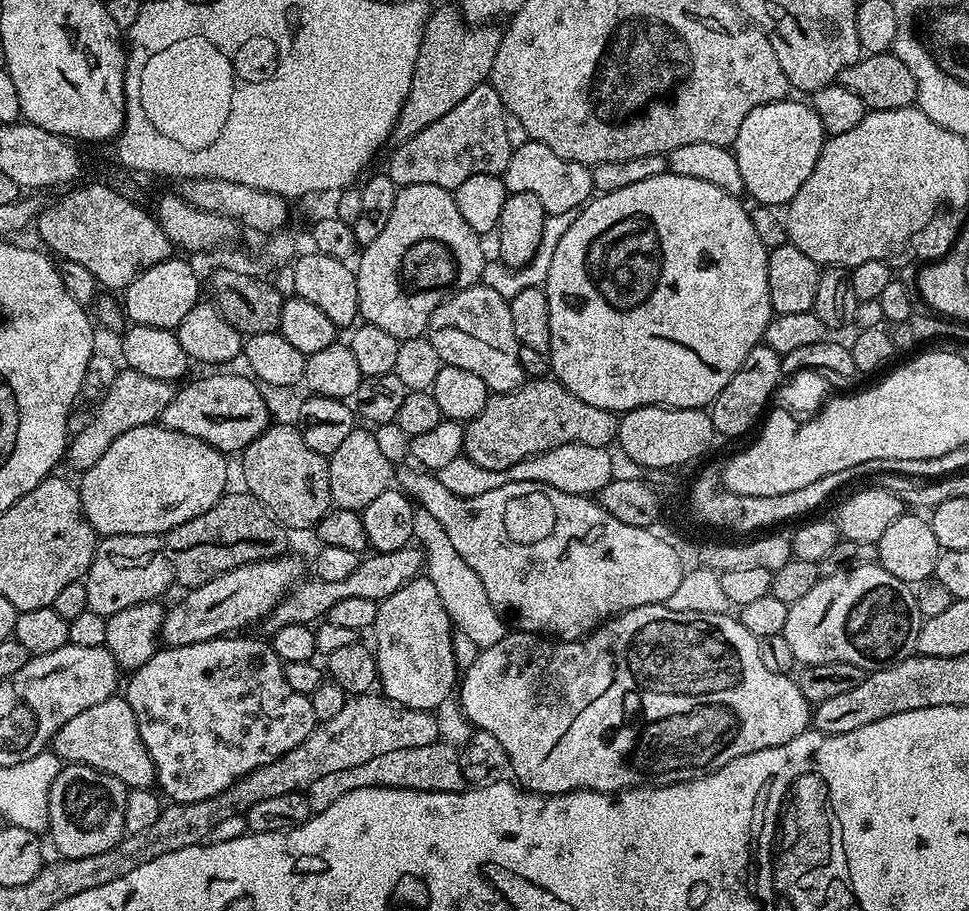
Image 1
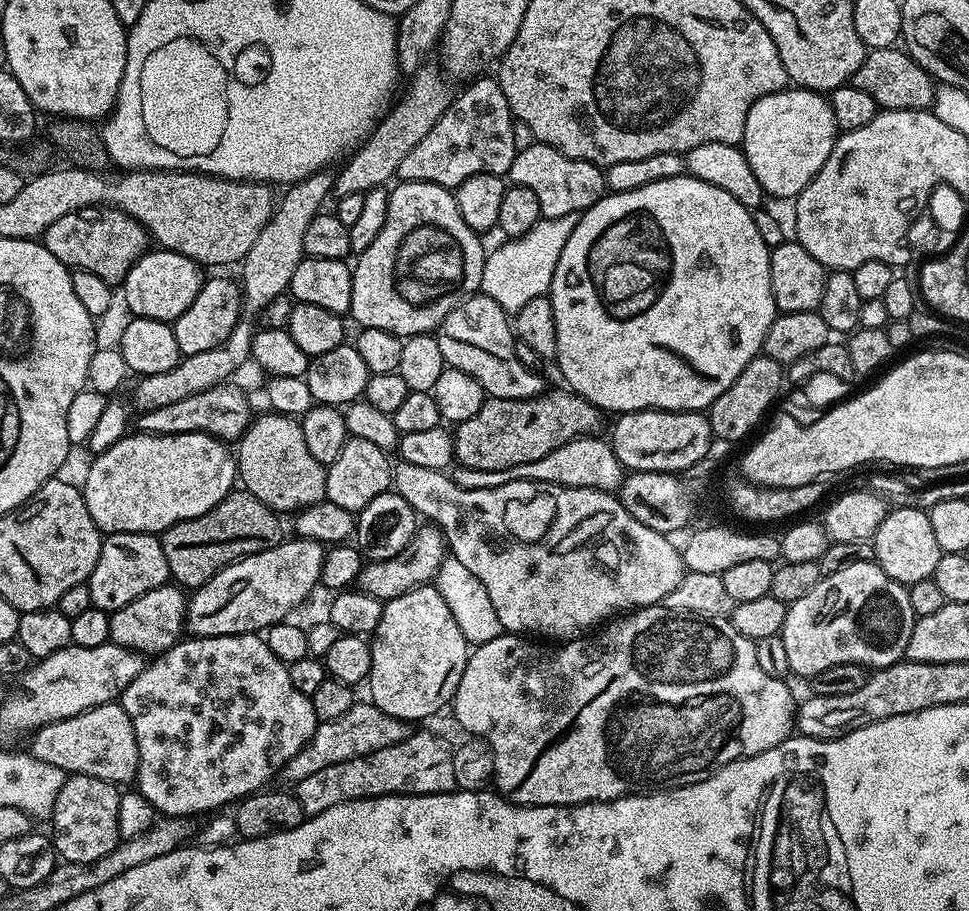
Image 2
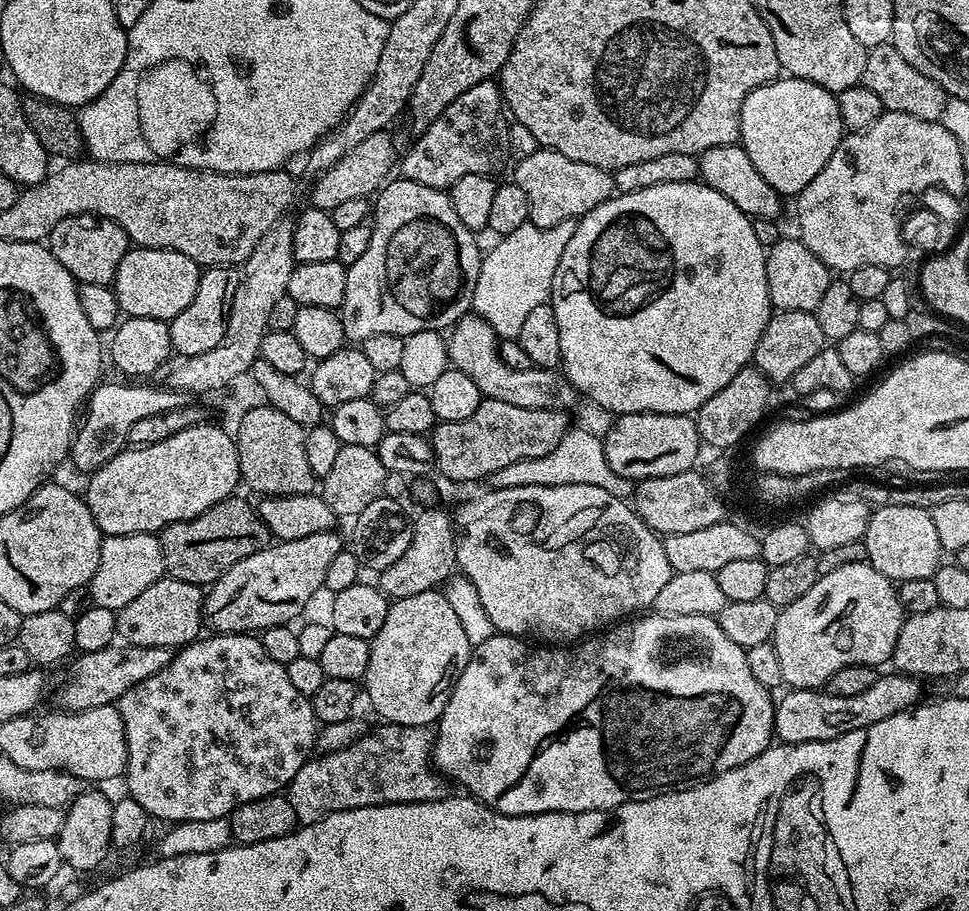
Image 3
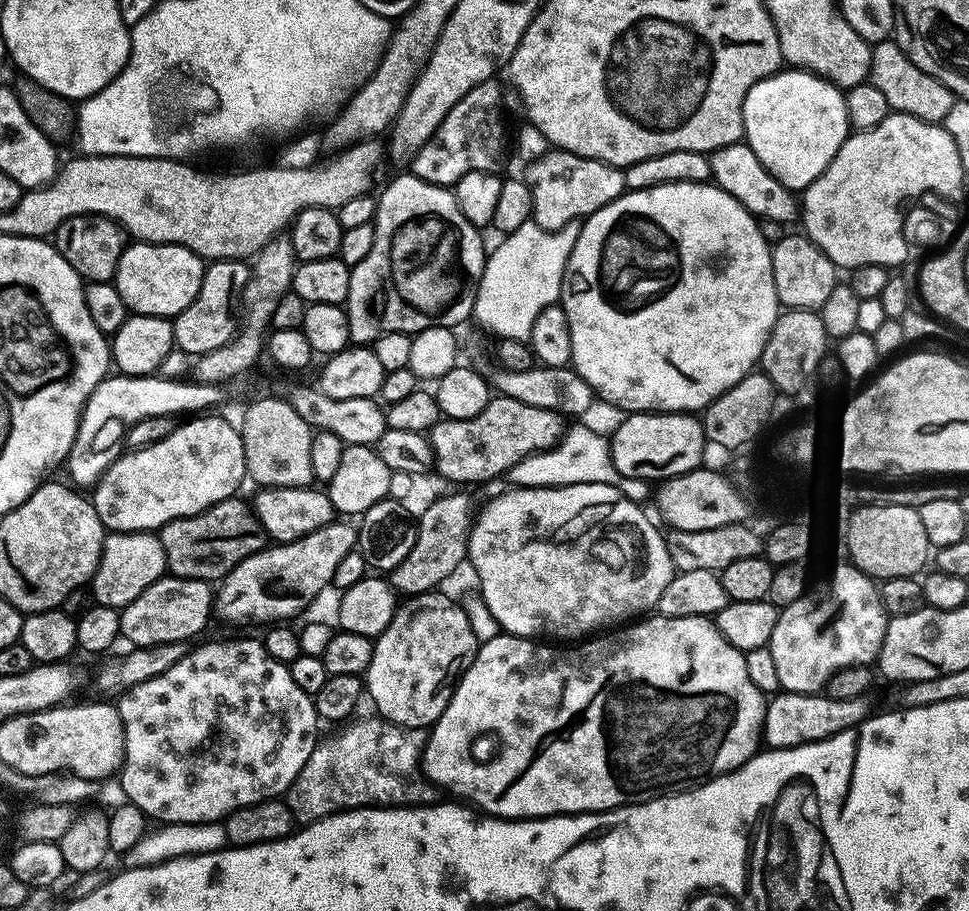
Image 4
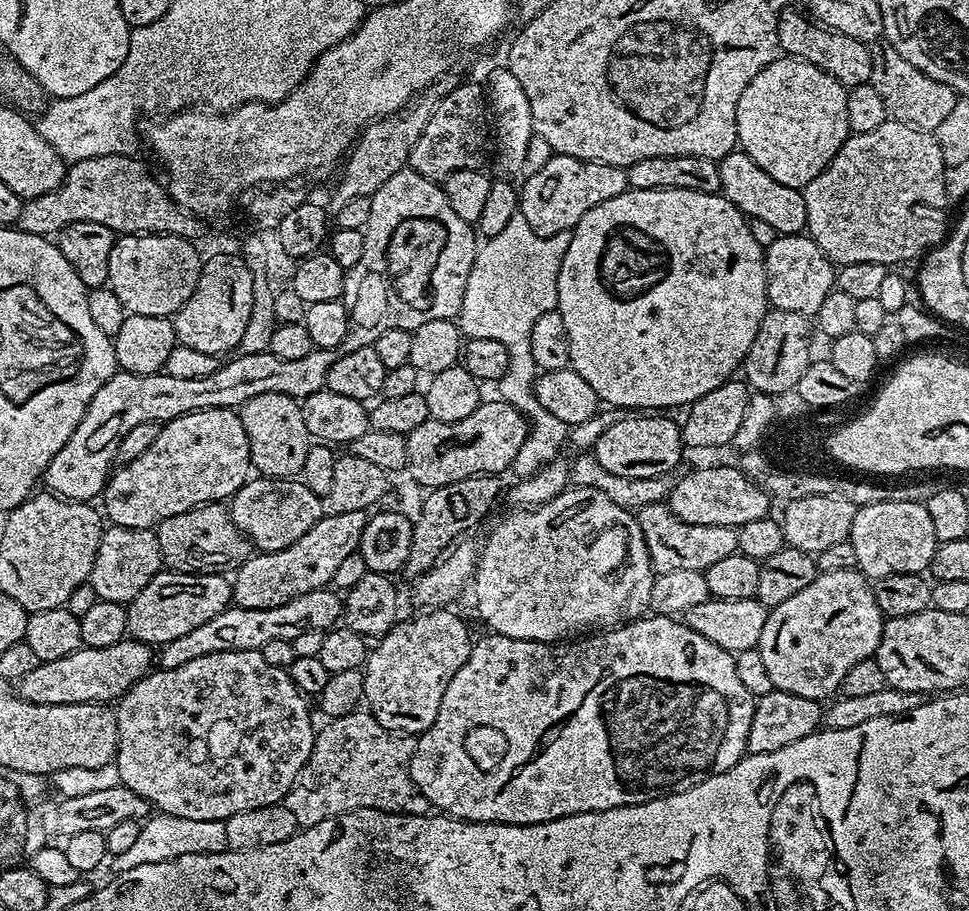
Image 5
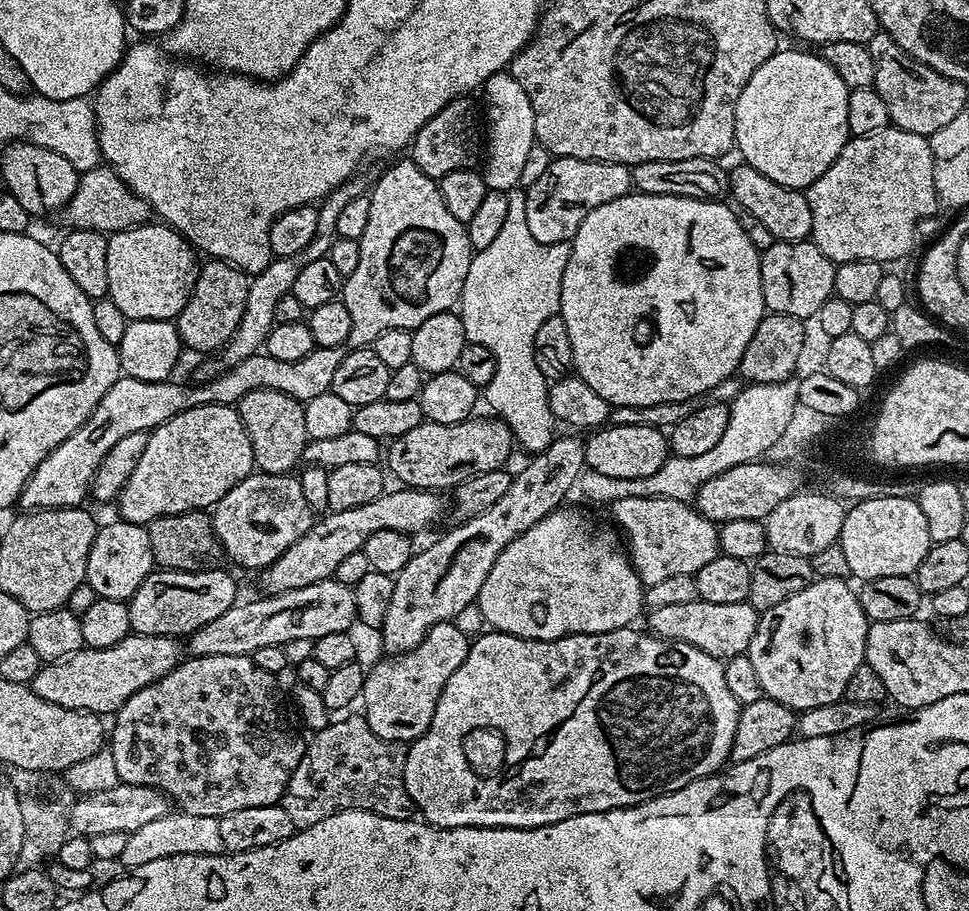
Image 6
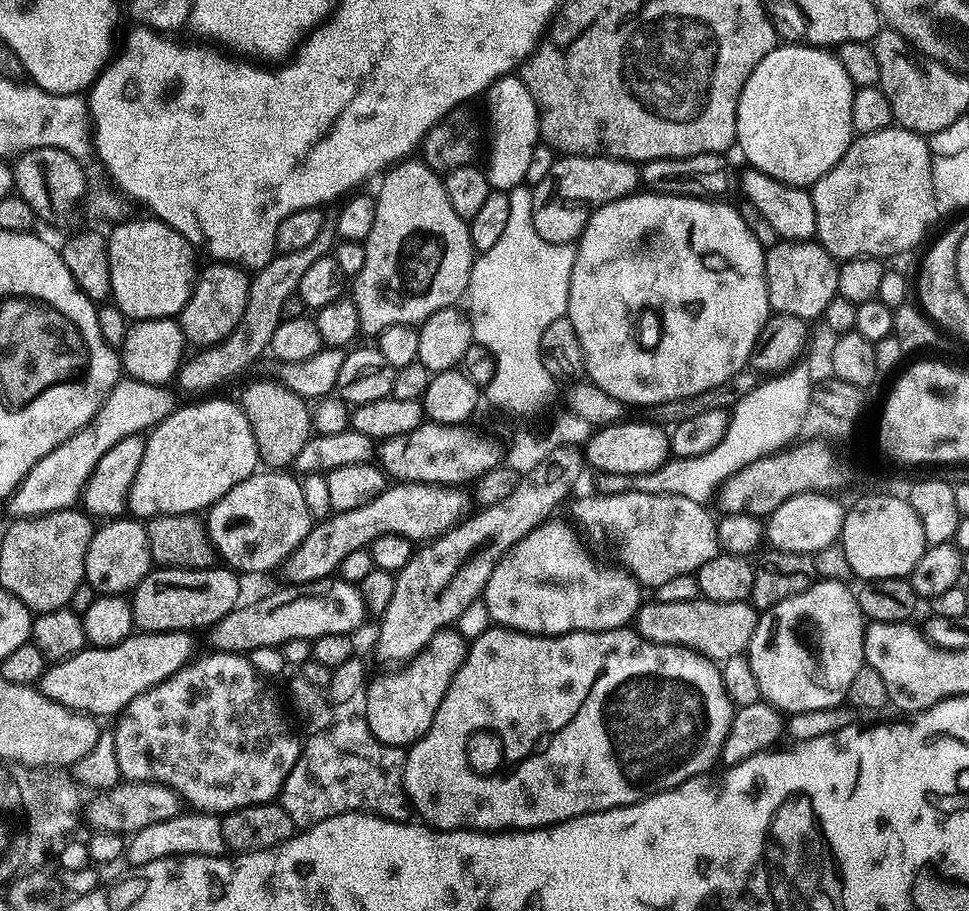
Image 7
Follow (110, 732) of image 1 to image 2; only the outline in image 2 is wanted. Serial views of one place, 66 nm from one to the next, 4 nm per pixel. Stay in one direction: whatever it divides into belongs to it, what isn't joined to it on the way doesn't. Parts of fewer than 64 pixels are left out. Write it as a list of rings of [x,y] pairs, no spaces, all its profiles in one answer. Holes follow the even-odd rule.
[[[119,702],[103,704],[77,716],[42,726],[37,732],[31,733],[31,740],[30,755],[42,762],[50,762],[50,766],[58,766],[58,770],[66,774],[102,778],[117,786],[131,785],[136,779],[138,742],[134,738],[134,726],[130,726],[130,718]]]

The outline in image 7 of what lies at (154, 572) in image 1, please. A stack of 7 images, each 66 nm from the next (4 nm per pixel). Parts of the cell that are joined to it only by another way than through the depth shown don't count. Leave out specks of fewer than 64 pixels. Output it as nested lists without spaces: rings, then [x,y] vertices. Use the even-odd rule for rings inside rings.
[[[117,518],[101,523],[93,531],[90,546],[86,550],[86,558],[88,559],[84,566],[86,583],[96,593],[106,596],[131,593],[154,568],[148,545],[148,529],[136,518]]]

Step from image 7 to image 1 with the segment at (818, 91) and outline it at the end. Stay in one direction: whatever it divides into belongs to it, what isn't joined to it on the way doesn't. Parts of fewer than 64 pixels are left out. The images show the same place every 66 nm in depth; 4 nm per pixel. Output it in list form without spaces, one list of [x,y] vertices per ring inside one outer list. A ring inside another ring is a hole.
[[[785,98],[758,106],[746,114],[738,129],[734,145],[738,170],[742,173],[744,191],[756,199],[760,206],[786,206],[802,190],[802,182],[810,178],[810,170],[822,154],[826,133],[822,118],[812,108],[811,103]]]

